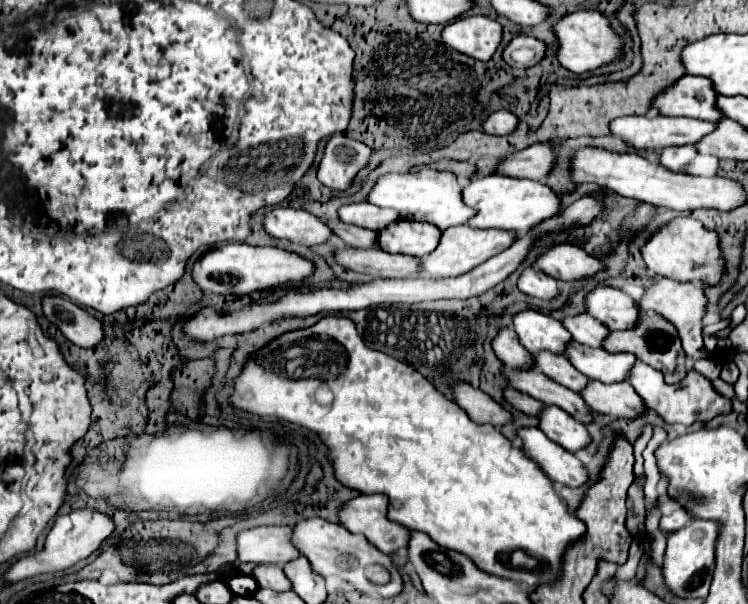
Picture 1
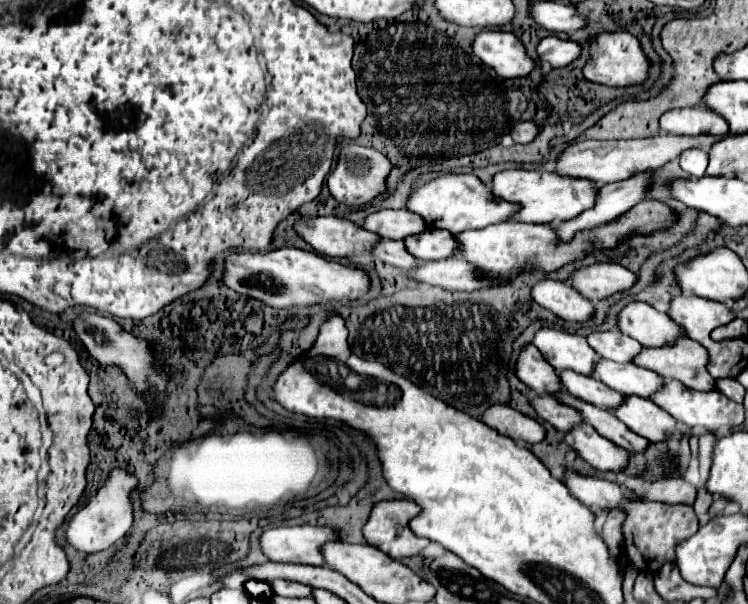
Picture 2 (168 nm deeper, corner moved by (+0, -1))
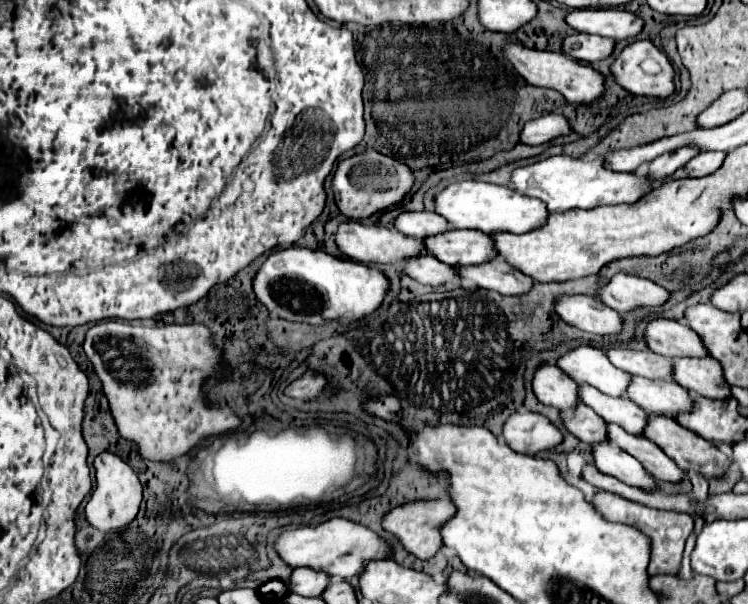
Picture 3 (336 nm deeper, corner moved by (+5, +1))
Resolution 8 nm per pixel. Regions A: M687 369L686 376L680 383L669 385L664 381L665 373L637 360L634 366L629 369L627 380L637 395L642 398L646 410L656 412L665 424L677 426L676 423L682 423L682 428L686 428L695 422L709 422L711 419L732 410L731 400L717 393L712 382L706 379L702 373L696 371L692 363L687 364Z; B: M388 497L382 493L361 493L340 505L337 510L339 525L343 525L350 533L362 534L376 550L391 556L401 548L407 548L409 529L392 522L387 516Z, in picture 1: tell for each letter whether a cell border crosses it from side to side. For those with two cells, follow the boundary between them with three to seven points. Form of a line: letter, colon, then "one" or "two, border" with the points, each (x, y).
A: one
B: one

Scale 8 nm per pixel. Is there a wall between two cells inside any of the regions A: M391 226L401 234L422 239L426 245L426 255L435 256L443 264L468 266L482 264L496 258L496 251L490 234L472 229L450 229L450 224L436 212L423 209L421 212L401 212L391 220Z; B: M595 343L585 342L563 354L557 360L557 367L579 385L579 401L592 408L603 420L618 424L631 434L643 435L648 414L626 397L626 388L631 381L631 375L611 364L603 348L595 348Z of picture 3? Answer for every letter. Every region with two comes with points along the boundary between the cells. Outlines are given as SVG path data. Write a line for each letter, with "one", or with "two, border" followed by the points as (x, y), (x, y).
A: two, border (449, 229), (435, 234), (422, 239)
B: two, border (579, 385), (585, 382), (608, 395), (625, 397)

